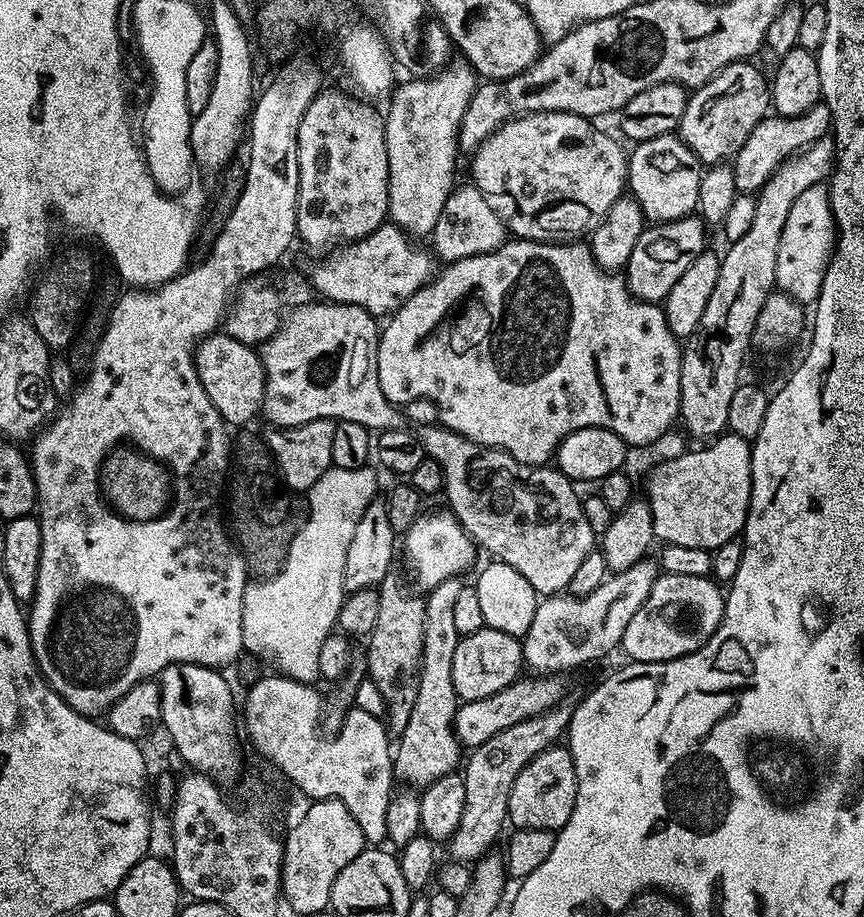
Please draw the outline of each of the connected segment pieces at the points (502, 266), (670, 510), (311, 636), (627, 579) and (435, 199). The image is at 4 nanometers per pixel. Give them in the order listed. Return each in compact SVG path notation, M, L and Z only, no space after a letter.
M519 238L509 239L501 248L495 248L493 252L486 254L478 254L470 258L462 258L461 260L453 260L447 265L448 268L444 273L441 271L434 279L424 288L417 290L409 300L406 301L396 312L391 313L387 317L386 323L383 325L380 341L378 342L378 386L382 386L382 394L386 394L386 398L391 404L403 406L411 400L418 398L426 398L430 402L434 402L434 406L438 406L438 414L440 415L440 424L443 427L454 430L458 434L462 434L466 438L470 438L470 442L481 444L487 448L500 448L506 454L510 454L514 458L518 458L518 462L523 464L539 464L547 465L549 461L556 455L556 450L560 443L563 442L570 434L574 434L574 430L582 430L583 428L605 428L614 434L618 434L624 440L624 443L633 449L644 448L647 444L652 444L655 440L660 440L672 428L672 423L677 423L680 415L680 357L682 355L682 344L677 336L670 330L670 326L666 322L666 314L663 307L659 303L651 300L640 300L637 296L633 296L629 290L625 277L620 274L613 274L604 271L598 266L598 262L592 256L591 247L584 242L545 242L542 240L522 240Z
M721 434L711 441L710 446L697 448L700 448L697 452L684 452L657 466L648 476L646 499L652 505L657 541L674 546L698 546L714 550L737 539L744 531L752 489L752 446L741 436Z
M372 466L358 470L342 470L330 467L306 496L306 519L298 530L294 542L288 551L284 569L277 576L263 582L249 583L244 591L242 606L242 642L244 652L253 652L264 660L272 660L277 673L301 680L303 684L312 684L320 676L318 670L318 653L322 650L322 642L333 635L340 607L344 604L344 567L346 566L346 550L350 547L350 537L354 535L354 526L358 526L358 518L362 518L362 510L371 500L377 499L376 472Z
M645 558L630 566L630 570L609 575L608 579L585 596L557 594L541 599L536 606L534 622L523 636L524 663L536 674L563 674L571 668L592 664L607 652L620 648L622 634L626 634L626 622L638 614L638 606L650 598L650 590L658 575L655 559Z
M452 58L433 76L405 81L405 84L395 85L384 116L388 215L391 223L398 225L409 236L428 238L438 222L438 214L442 214L442 206L446 206L446 198L450 198L457 183L460 123L462 114L466 114L466 106L470 106L470 98L476 92L478 77L467 60Z

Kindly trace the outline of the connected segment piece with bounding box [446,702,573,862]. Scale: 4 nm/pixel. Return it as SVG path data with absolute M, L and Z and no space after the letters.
M571 703L556 704L536 717L507 727L467 753L462 764L466 807L462 810L462 822L458 822L458 830L454 830L454 834L446 841L448 856L453 861L475 862L493 851L492 843L499 838L504 824L506 828L509 823L508 803L510 790L514 790L514 780L535 756L553 747L559 741L556 739L559 736L561 739L567 733L572 710Z

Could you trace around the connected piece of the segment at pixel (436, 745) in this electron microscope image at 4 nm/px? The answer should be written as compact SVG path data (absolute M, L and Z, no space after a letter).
M459 579L447 580L442 582L436 588L431 589L427 593L424 605L426 606L426 630L424 631L424 656L420 659L420 681L418 682L418 699L414 701L414 710L410 713L410 722L406 726L406 730L398 738L398 744L400 744L400 749L397 747L394 752L394 772L397 777L400 776L404 779L403 783L408 786L415 786L417 789L423 790L428 787L429 784L434 783L438 778L443 776L453 775L461 767L462 764L462 745L455 734L453 724L455 722L456 710L458 707L458 697L456 691L454 690L454 650L458 646L460 641L460 635L458 630L454 627L454 601L458 598L458 590L462 586Z

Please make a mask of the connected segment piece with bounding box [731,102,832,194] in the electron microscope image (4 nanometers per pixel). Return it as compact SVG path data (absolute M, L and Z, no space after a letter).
M823 102L815 104L806 114L797 116L777 116L769 114L764 117L754 130L750 130L750 138L742 142L742 150L731 161L734 170L734 182L737 193L755 194L760 191L760 187L774 175L780 166L789 160L803 148L808 148L818 138L829 135L832 126L832 115L830 106Z

